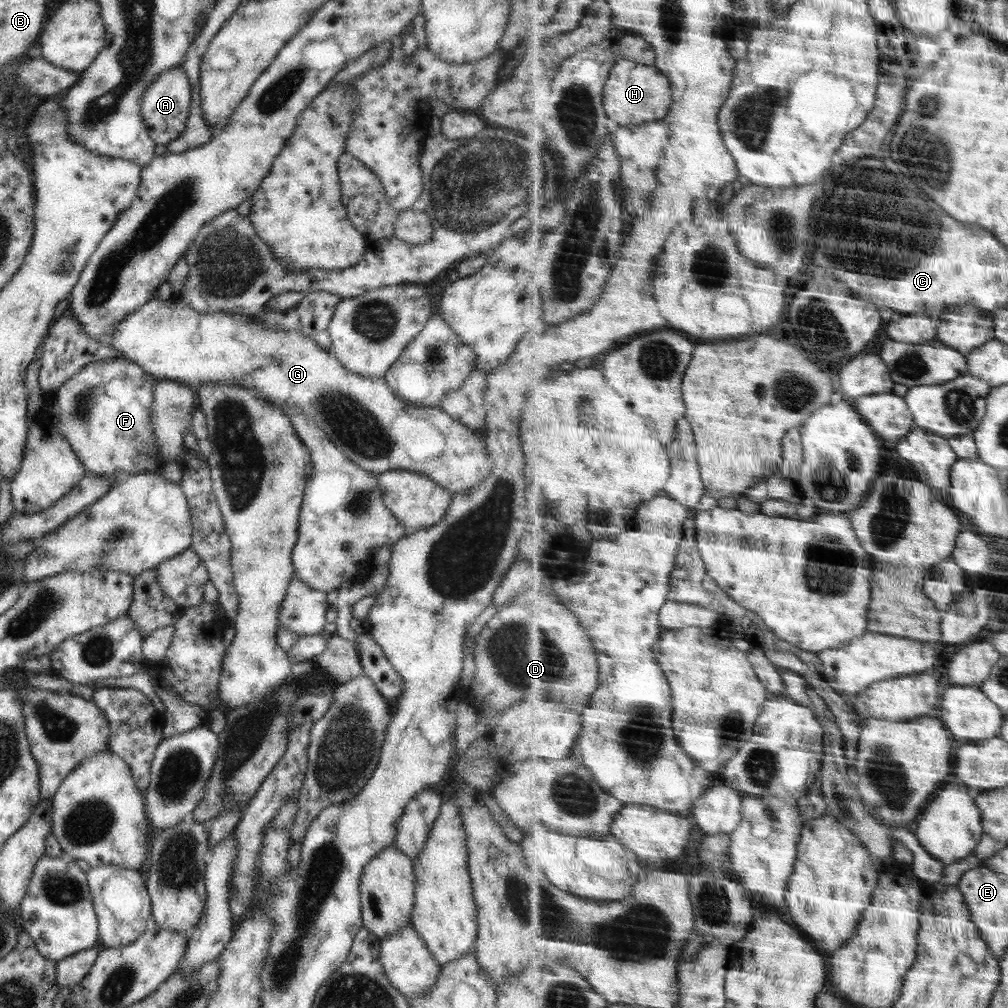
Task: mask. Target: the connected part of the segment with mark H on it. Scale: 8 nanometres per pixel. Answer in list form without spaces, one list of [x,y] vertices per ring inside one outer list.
[[[620,59],[612,69],[611,79],[605,88],[605,107],[609,118],[620,125],[641,125],[662,120],[669,115],[675,103],[671,78],[656,66]]]

